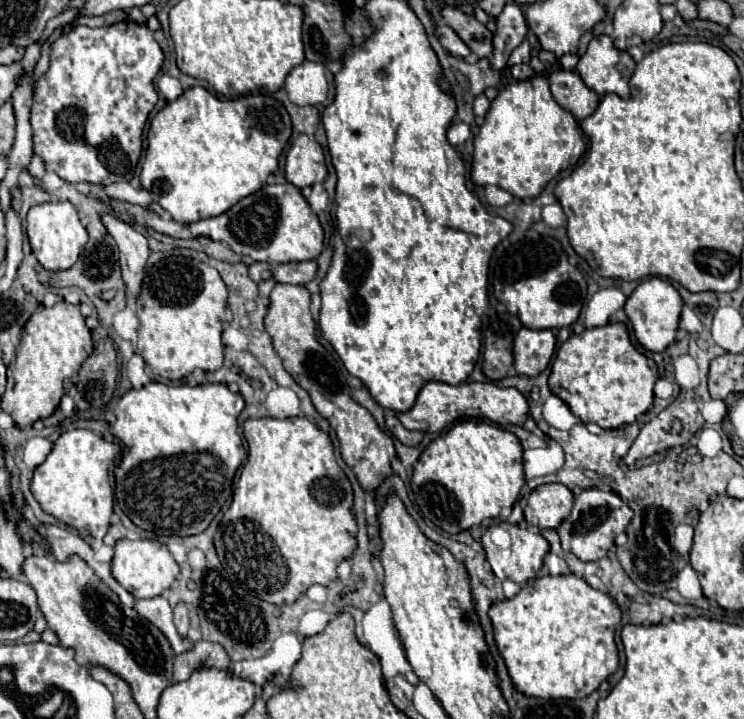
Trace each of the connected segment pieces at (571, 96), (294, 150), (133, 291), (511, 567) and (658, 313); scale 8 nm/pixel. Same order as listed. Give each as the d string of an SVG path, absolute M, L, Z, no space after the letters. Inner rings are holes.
M557 69L549 75L549 85L551 85L553 99L563 109L573 113L579 121L591 115L599 105L599 95L581 81L577 71Z
M299 135L285 157L285 177L295 187L303 189L305 185L313 185L315 181L323 183L327 177L325 155L317 141L307 135Z
M101 213L101 221L121 251L121 271L127 283L127 295L139 295L149 257L147 237L133 227L129 217L117 213Z
M499 523L495 527L489 527L481 539L487 561L493 569L493 573L499 579L511 579L517 583L527 583L529 579L537 577L543 565L543 557L549 551L549 543L543 535L539 535L539 531L535 529L521 529L519 525L511 525L511 523Z
M649 277L649 279L641 281L635 287L635 291L627 297L627 303L623 309L625 309L625 315L629 317L629 321L633 325L635 339L647 351L663 351L675 341L675 335L679 329L679 315L683 309L683 299L679 297L675 287L667 279Z

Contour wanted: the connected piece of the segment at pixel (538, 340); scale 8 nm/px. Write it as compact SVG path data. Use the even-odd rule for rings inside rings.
M521 327L515 337L515 369L519 375L535 377L543 373L555 351L555 335L549 329L535 331Z

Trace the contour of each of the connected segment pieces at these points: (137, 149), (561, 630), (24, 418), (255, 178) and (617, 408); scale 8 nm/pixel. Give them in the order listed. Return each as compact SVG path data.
M121 21L109 27L99 27L99 29L91 29L85 25L75 25L75 29L71 29L69 33L63 33L57 41L53 41L51 45L51 53L49 53L49 71L37 81L35 85L35 93L33 93L33 105L31 105L31 129L33 129L33 151L35 155L39 155L45 161L47 171L57 173L61 179L69 181L69 183L93 183L93 185L105 185L105 183L119 183L119 181L131 181L135 167L137 167L137 159L143 151L143 127L145 121L151 113L151 109L157 103L157 91L153 85L155 75L161 71L165 55L161 51L161 47L157 45L157 41L153 39L153 31L147 25L139 25L133 21Z
M577 575L539 577L531 587L525 587L513 599L491 605L489 619L493 623L495 643L505 661L511 683L527 697L541 699L577 699L591 695L619 667L615 647L615 627L621 619L617 603L603 591L593 589Z
M59 301L53 307L35 311L25 323L15 363L7 366L7 389L1 397L3 411L9 413L21 429L31 427L37 419L49 417L65 393L65 381L74 379L91 351L91 331L85 325L79 305Z
M191 87L187 89L177 101L173 103L167 103L157 115L155 119L151 121L149 125L149 133L147 133L147 157L145 157L145 163L143 163L143 171L141 171L141 185L143 189L147 189L153 197L155 203L159 203L163 209L167 209L171 213L171 217L179 223L193 223L193 221L201 221L201 219L207 219L207 217L217 217L221 213L225 213L227 209L231 209L239 199L259 191L265 183L267 183L267 177L271 173L277 171L277 163L279 163L279 155L285 147L285 143L289 141L291 137L291 119L285 111L285 107L273 99L271 95L267 93L251 93L251 95L245 95L245 97L239 97L239 99L233 99L233 101L227 101L227 99L219 99L215 97L213 93L209 93L205 87Z
M609 323L605 327L585 329L581 335L571 335L555 355L549 375L549 389L557 395L581 423L597 423L603 429L619 429L623 425L635 423L653 405L653 383L657 381L655 361L641 355L629 339L627 327L623 323Z

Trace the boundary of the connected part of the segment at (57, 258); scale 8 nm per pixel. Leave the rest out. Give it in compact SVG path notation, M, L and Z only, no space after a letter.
M69 201L41 203L31 207L27 215L27 237L35 257L49 271L61 271L73 267L87 243L87 231L79 221L77 209Z

